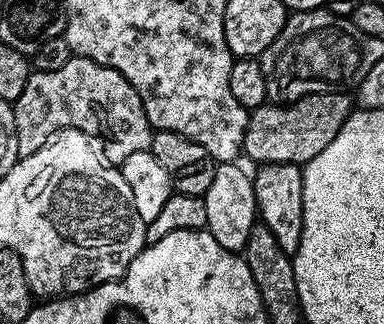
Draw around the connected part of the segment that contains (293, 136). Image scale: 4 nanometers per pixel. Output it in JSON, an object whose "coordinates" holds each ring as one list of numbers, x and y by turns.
{"coordinates":[[350,93,310,94,286,104,264,104,250,111,247,131,243,137,242,153,248,154,255,164,268,162,294,162,306,164,325,148,329,140,341,132,345,120,353,113,353,98]]}

